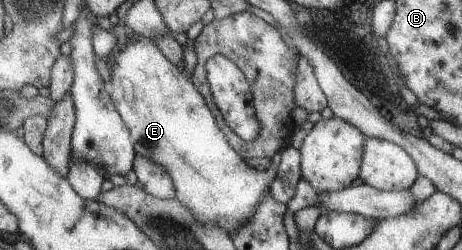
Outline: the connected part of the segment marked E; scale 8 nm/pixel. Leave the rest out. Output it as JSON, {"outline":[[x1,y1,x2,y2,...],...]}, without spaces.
{"outline":[[144,35,127,37,126,46,116,51,115,62,111,67,111,92,116,110,128,126,137,154,151,158,172,177,175,196,187,206,203,226,208,223,218,225,226,233,235,233,246,221,252,218,255,208,260,204,263,194,268,192,271,182,277,176,280,164,279,153,271,158,265,171,251,167,225,139,212,111,194,83,188,79,184,70,172,64,153,38]]}

